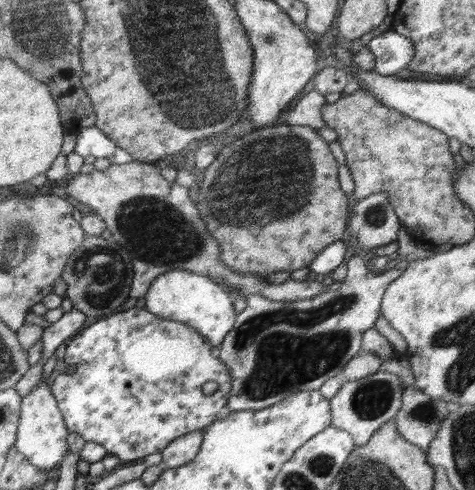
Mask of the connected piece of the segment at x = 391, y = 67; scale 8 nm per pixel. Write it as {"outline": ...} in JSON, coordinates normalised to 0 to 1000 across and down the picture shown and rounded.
{"outline":[[[827,61],[792,73],[773,96],[792,114],[785,147],[804,155],[829,153],[838,143],[859,139],[872,118],[869,84]]]}

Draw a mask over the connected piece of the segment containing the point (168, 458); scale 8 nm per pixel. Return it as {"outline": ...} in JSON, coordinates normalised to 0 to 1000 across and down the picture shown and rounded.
{"outline":[[[402,882],[364,898],[341,927],[339,949],[345,957],[371,957],[387,953],[389,947],[404,943],[421,918],[427,900],[427,882]]]}

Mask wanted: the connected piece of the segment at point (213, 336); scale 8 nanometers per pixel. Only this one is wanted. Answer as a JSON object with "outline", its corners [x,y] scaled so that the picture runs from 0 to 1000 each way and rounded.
{"outline":[[[366,551],[333,563],[303,606],[305,629],[316,637],[345,651],[400,663],[453,710],[472,698],[497,649],[484,600],[446,567],[396,551]]]}

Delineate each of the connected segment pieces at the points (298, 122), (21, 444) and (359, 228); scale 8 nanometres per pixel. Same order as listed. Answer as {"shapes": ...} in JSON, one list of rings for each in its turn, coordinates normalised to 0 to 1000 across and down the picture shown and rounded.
{"shapes":[[[[655,184],[636,198],[613,229],[602,237],[602,255],[640,257],[676,263],[682,259],[676,220],[686,212],[686,200],[667,184]]],[[[93,769],[61,804],[46,810],[42,869],[32,916],[63,939],[63,945],[93,961],[112,957],[141,927],[139,890],[145,876],[137,857],[131,857],[131,847],[120,814],[109,812]]],[[[798,392],[752,408],[737,441],[737,473],[749,482],[762,514],[779,522],[779,510],[821,498],[838,486],[842,451],[825,429],[815,392]]]]}

